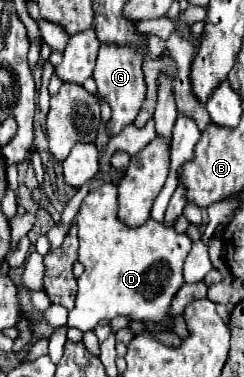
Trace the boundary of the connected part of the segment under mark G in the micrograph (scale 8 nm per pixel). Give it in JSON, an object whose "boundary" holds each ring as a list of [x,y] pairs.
{"boundary":[[[147,36],[145,38],[145,48],[139,44],[129,44],[129,46],[119,46],[119,44],[103,44],[99,48],[97,56],[97,66],[93,70],[93,80],[97,84],[97,92],[103,96],[103,100],[111,106],[113,116],[111,122],[107,124],[107,134],[115,136],[119,134],[125,126],[133,124],[135,116],[139,114],[139,108],[145,100],[145,80],[143,80],[143,62],[145,58],[159,58],[165,52],[165,40],[159,36]]]}

